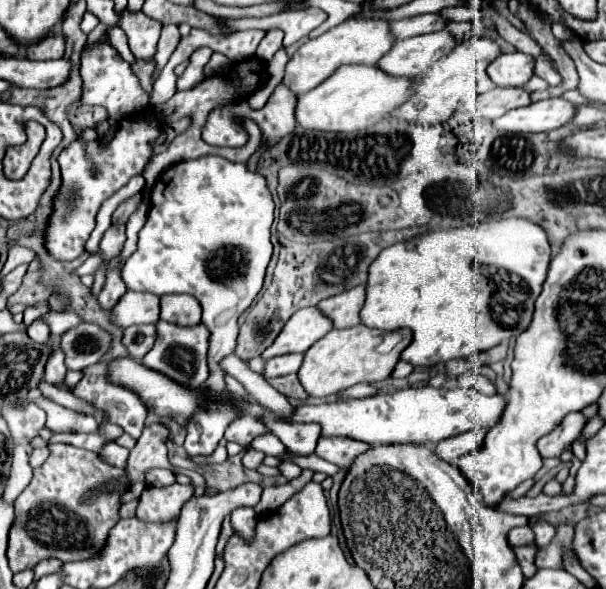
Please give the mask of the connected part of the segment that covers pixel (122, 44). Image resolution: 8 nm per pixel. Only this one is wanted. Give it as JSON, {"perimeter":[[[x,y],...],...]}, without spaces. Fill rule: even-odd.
{"perimeter":[[[120,28],[110,30],[110,44],[118,50],[118,54],[120,54],[128,64],[132,65],[135,62],[136,58],[130,54],[128,44],[126,44],[126,34],[122,32]]]}

